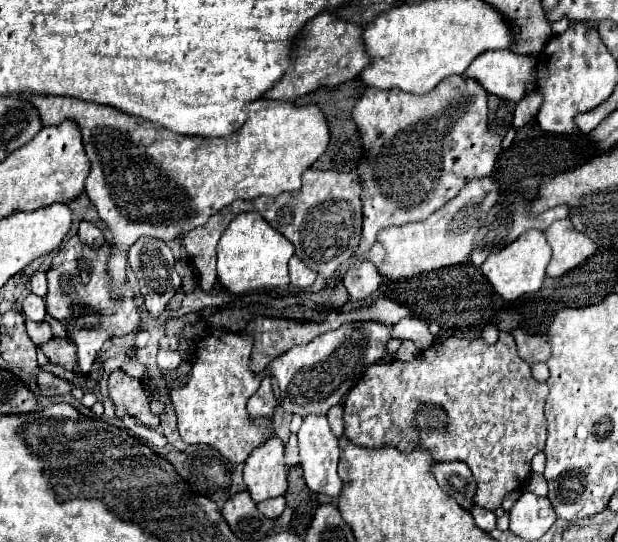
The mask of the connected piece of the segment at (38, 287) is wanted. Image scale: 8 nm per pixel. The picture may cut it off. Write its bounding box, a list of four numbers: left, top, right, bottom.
[31,272,47,296]

